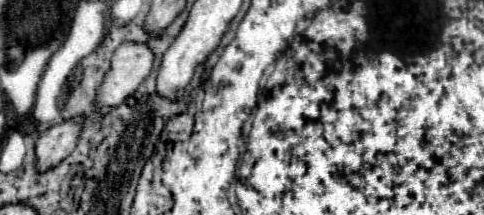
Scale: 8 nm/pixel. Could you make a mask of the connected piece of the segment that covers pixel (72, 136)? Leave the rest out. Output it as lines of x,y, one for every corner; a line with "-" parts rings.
74,118
62,124
56,124
48,128
40,138
36,140
36,166
38,170
50,170
66,158
78,140
80,134
80,122
82,118

